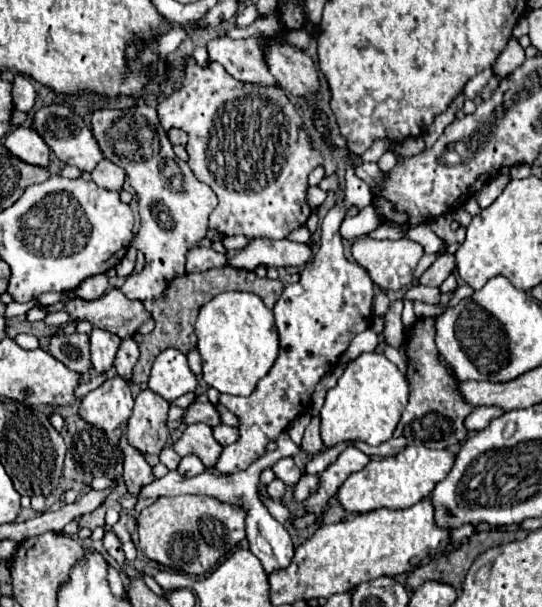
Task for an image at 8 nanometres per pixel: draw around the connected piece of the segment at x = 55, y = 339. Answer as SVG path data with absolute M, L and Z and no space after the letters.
M60 334L60 336L50 336L50 346L48 352L66 364L72 372L76 374L86 374L92 368L90 362L90 344L88 344L88 334Z

